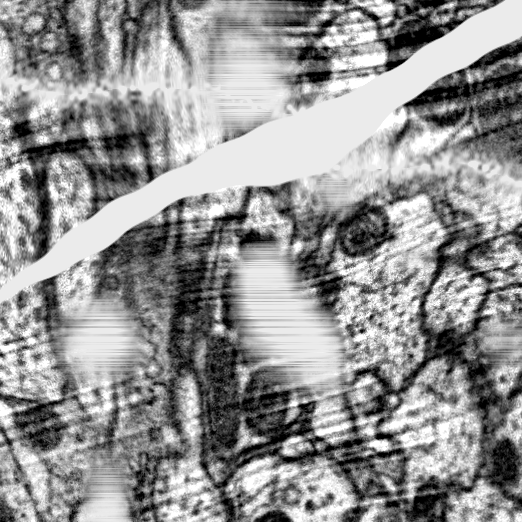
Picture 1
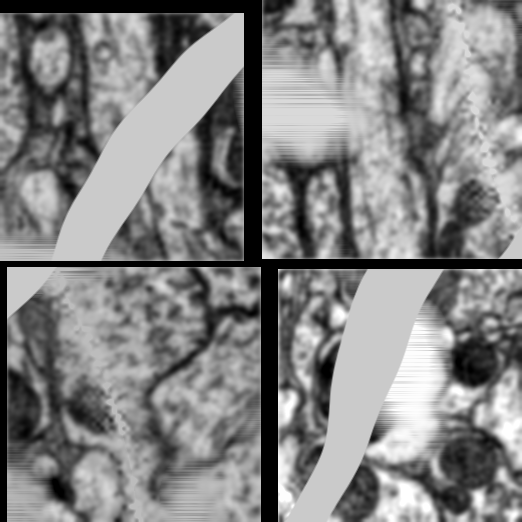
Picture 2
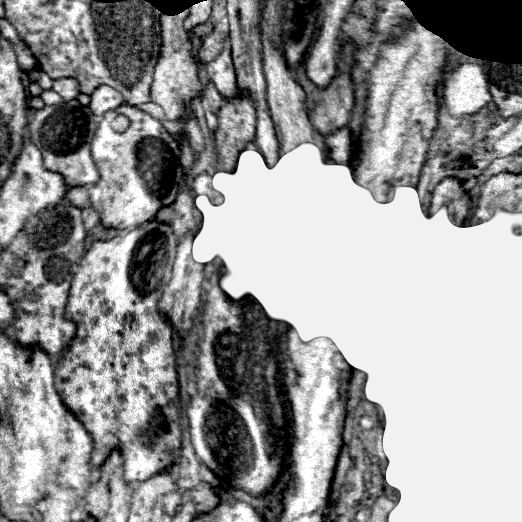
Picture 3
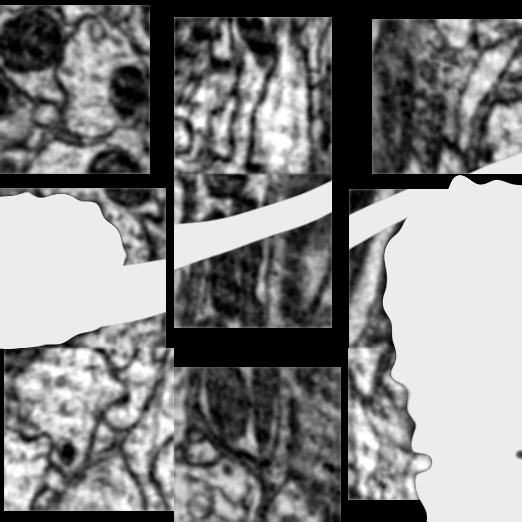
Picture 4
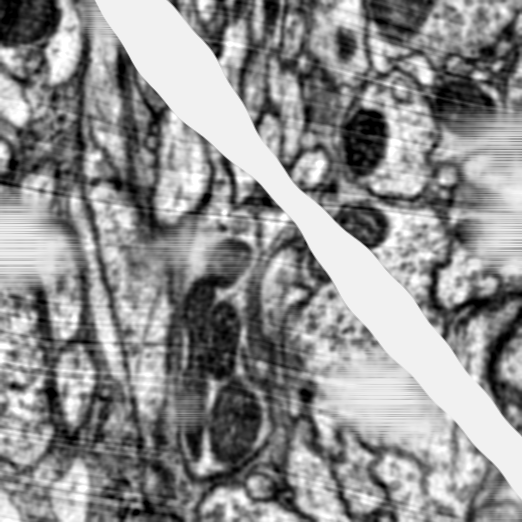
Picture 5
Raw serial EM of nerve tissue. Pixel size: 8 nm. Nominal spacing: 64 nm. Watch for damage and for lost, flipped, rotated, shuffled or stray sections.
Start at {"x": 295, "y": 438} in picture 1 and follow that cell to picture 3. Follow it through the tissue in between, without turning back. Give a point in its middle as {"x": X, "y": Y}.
{"x": 203, "y": 499}

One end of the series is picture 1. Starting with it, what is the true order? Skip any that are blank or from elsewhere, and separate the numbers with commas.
1, 4, 5, 3, 2

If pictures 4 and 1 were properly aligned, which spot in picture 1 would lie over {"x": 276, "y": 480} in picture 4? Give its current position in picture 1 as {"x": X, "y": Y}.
{"x": 210, "y": 467}

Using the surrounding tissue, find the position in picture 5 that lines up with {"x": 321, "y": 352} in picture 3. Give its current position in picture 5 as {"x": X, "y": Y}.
{"x": 143, "y": 322}

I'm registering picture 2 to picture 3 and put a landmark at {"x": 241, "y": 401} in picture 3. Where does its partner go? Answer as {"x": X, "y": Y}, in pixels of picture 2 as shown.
{"x": 238, "y": 119}

